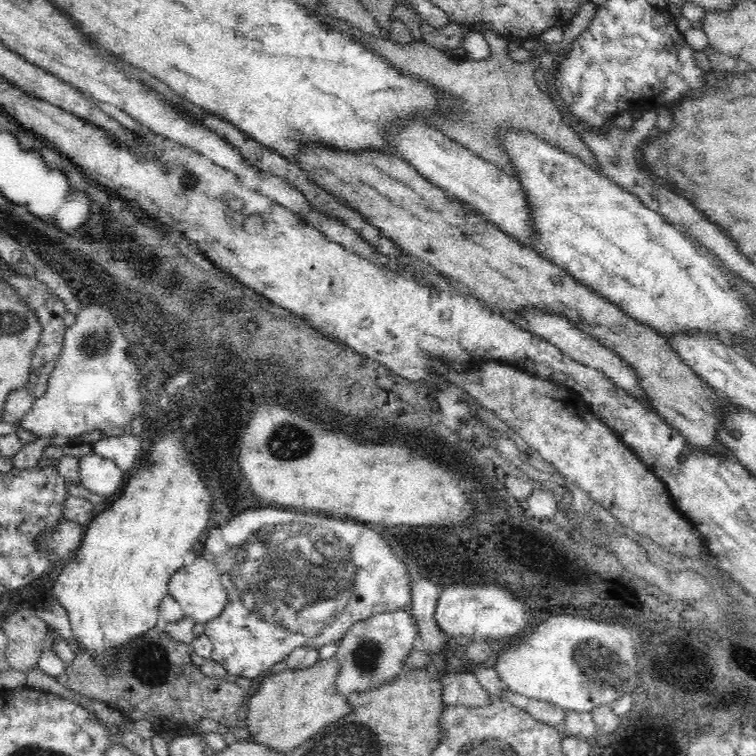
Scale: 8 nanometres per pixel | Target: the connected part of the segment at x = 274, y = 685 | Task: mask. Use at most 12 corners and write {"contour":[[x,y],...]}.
{"contour":[[337,658],[276,668],[252,691],[250,737],[292,753],[350,712]]}

